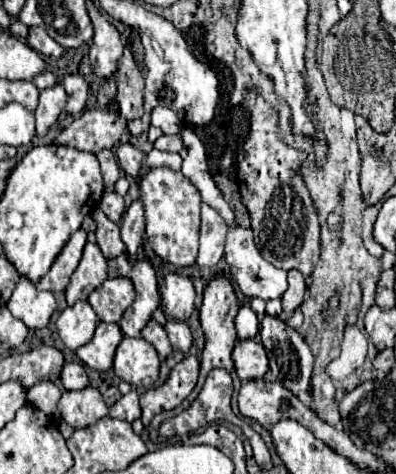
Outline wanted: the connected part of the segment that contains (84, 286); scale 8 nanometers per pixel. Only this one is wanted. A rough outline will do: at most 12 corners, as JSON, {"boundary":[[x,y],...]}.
{"boundary":[[86,243],[66,301],[86,299],[108,277],[98,243]]}

